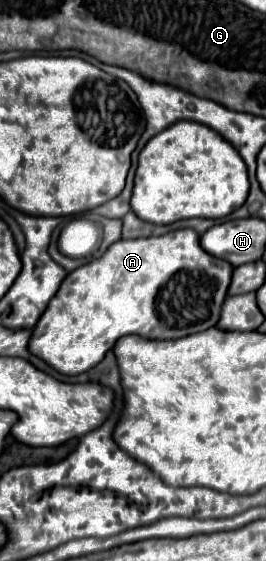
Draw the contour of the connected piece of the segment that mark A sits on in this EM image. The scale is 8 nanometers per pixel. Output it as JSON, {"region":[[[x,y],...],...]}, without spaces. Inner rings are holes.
{"region":[[[191,228],[167,232],[163,236],[119,240],[111,244],[101,258],[67,274],[55,298],[33,328],[29,352],[45,360],[57,372],[77,376],[97,366],[121,336],[135,334],[147,340],[177,340],[213,328],[219,320],[221,304],[231,282],[231,270],[233,266],[229,262],[213,258],[201,250],[199,234]]]}

